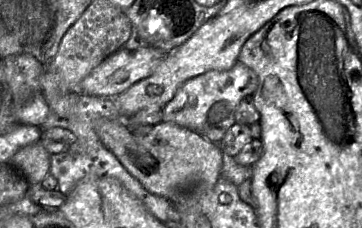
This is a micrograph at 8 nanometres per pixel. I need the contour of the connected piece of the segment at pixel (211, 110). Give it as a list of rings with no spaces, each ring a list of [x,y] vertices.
[[[238,61],[229,70],[210,70],[198,76],[187,80],[176,92],[174,97],[163,107],[163,121],[176,124],[180,127],[189,129],[202,135],[203,131],[210,130],[210,128],[225,129],[222,137],[225,137],[227,131],[235,124],[236,110],[239,103],[246,96],[252,96],[258,85],[256,73]]]

